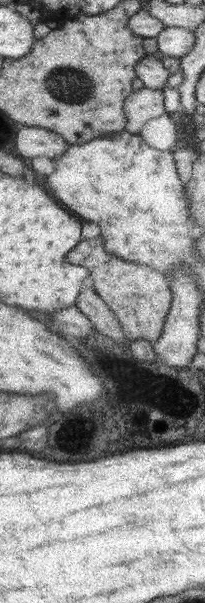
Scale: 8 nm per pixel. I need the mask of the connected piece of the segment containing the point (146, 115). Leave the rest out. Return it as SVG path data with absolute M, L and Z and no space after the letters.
M146 86L137 89L127 98L125 109L128 115L126 130L138 135L145 124L166 112L164 92Z

